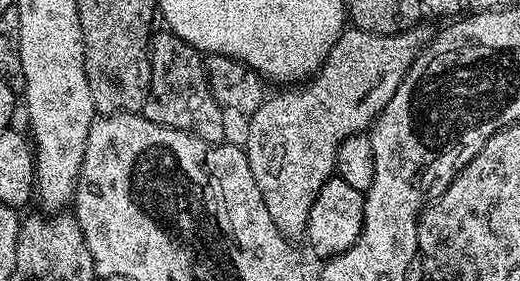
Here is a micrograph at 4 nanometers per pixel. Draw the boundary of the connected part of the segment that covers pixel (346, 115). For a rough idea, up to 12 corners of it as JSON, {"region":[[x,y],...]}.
{"region":[[343,29],[249,115],[248,168],[305,235],[340,144],[369,131],[432,30]]}

